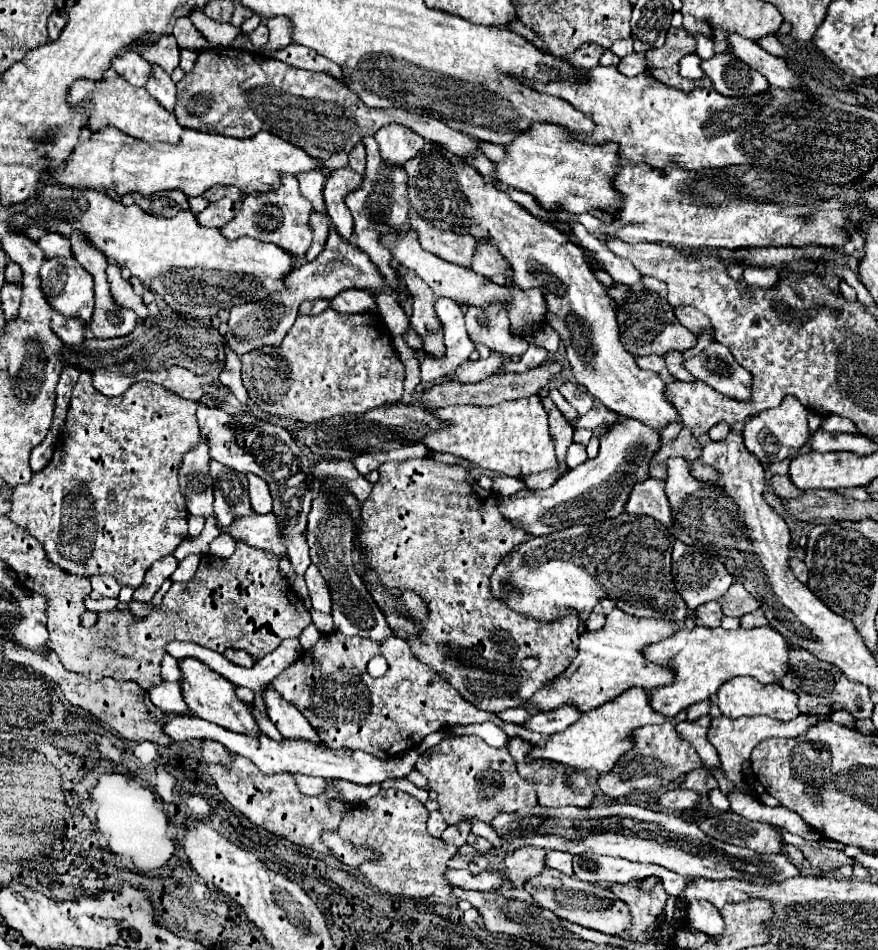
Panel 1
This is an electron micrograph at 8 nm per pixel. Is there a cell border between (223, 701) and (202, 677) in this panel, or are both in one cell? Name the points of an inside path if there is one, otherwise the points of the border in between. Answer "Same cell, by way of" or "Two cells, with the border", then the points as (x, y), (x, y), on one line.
Same cell, by way of (215, 688)

